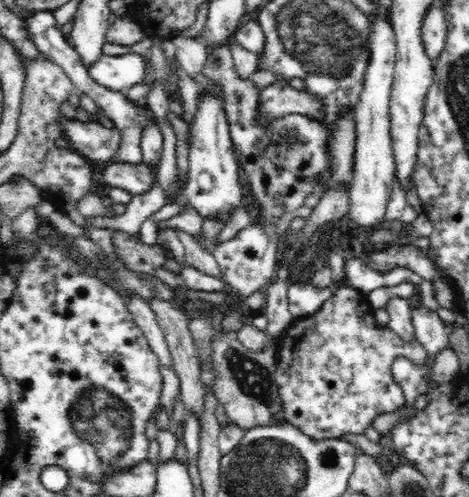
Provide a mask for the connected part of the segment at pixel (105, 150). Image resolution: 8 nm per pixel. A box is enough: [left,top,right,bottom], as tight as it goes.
[60,116,122,164]

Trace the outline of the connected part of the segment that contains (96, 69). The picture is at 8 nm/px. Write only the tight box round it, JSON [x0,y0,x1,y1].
[88,53,146,92]

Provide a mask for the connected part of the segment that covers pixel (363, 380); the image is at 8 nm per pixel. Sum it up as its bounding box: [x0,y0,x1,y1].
[274,285,427,441]

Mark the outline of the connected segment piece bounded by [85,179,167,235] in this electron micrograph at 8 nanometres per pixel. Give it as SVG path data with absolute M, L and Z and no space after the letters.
M156 179L145 193L132 196L130 204L126 206L126 212L121 216L106 219L93 217L92 219L85 218L85 220L94 227L112 228L130 235L137 235L142 223L166 204L164 190Z

